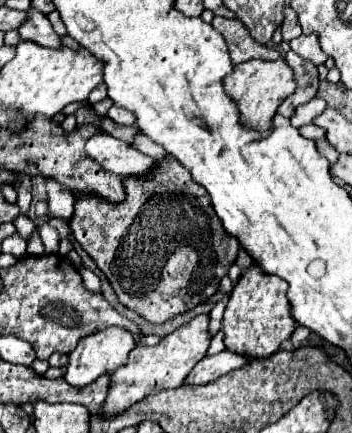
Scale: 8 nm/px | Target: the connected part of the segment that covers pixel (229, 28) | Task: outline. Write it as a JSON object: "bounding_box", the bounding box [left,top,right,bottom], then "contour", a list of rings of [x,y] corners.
{"bounding_box":[213,16,281,64],"contour":[[[215,16],[213,18],[213,28],[223,34],[233,64],[241,64],[241,62],[255,60],[255,58],[277,60],[281,56],[275,48],[269,48],[269,46],[263,46],[263,44],[255,42],[249,36],[249,30],[241,24],[241,20],[229,20],[229,18]]]}

